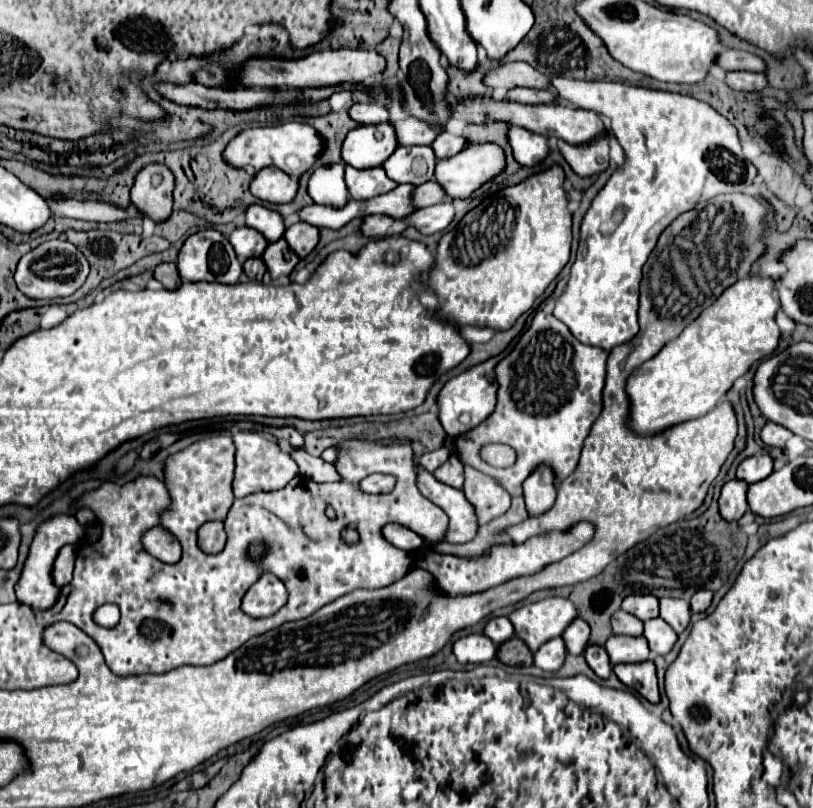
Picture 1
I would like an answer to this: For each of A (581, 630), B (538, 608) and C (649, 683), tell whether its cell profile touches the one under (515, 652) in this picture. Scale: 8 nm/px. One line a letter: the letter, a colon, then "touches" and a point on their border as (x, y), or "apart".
A: apart
B: touches (525, 643)
C: apart

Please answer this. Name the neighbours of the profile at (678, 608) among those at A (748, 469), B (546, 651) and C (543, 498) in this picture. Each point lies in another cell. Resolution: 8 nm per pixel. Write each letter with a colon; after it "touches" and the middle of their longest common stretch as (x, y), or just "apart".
A: apart
B: apart
C: apart

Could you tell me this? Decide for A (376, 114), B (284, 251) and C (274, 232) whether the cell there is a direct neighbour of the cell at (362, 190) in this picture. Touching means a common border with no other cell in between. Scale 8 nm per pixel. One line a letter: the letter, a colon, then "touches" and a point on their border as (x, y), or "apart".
A: apart
B: apart
C: apart

